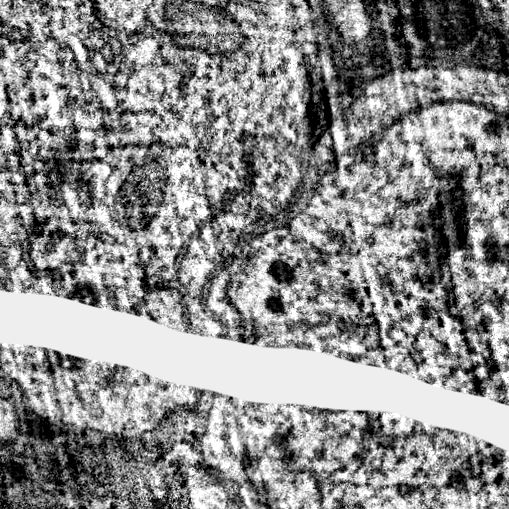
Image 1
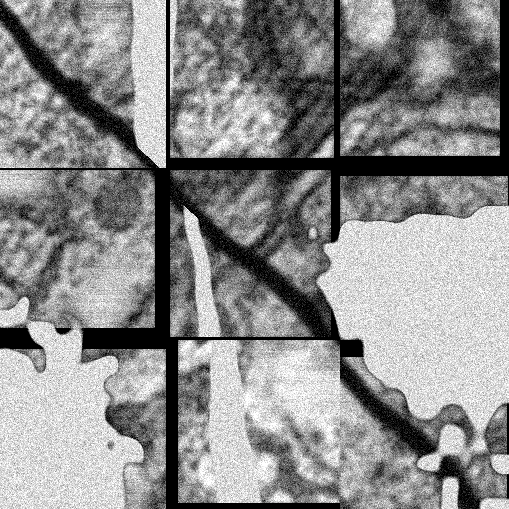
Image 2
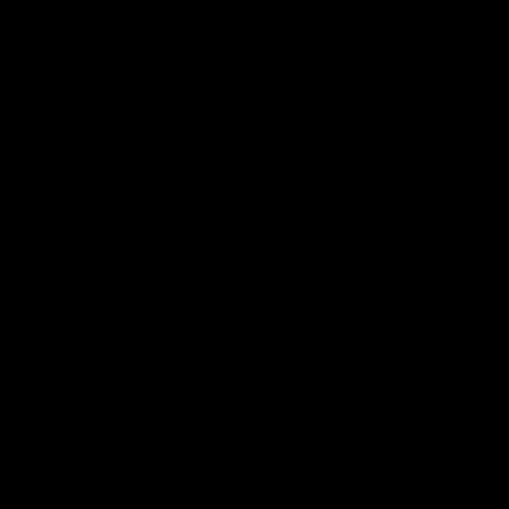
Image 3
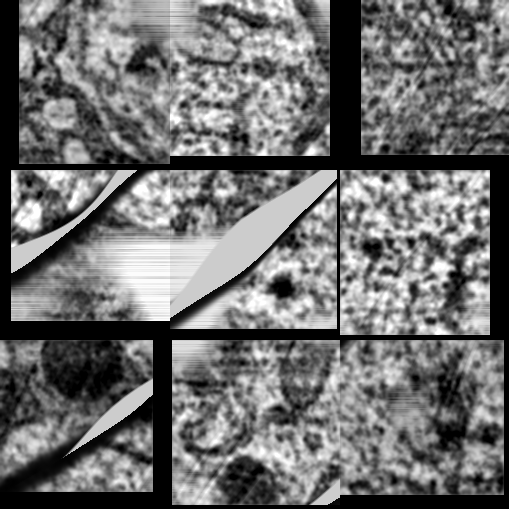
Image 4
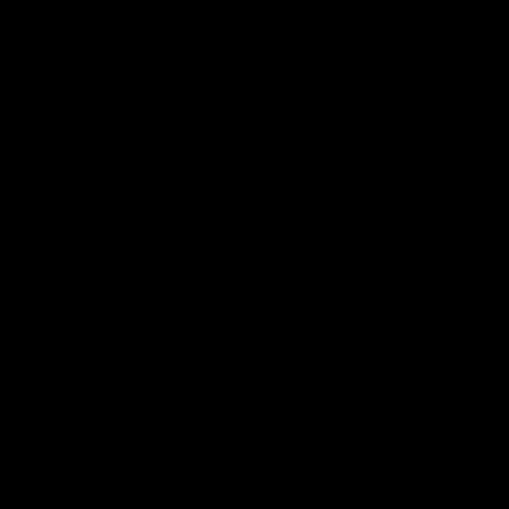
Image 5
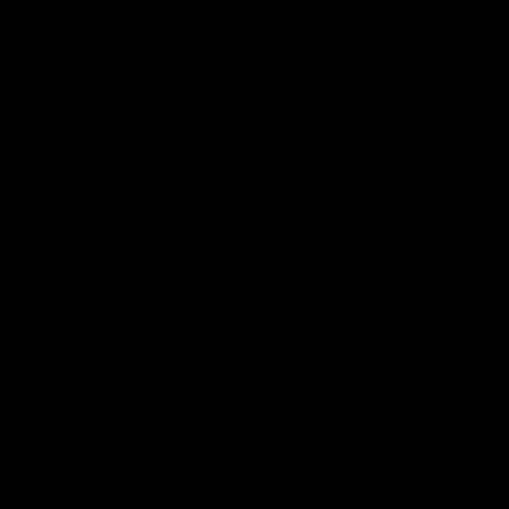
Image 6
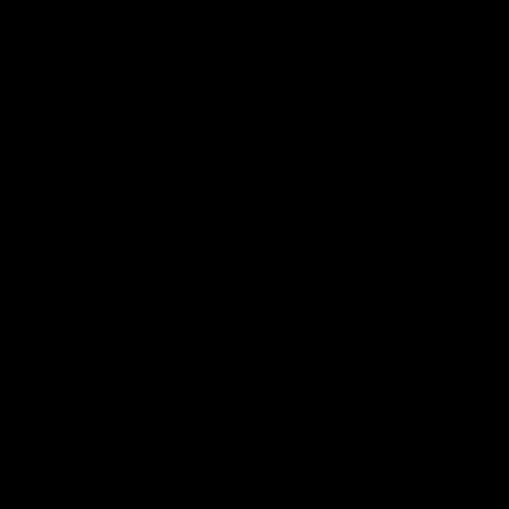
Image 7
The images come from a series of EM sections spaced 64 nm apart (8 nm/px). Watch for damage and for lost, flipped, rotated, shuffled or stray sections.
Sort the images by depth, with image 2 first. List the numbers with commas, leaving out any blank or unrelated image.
2, 1, 4

